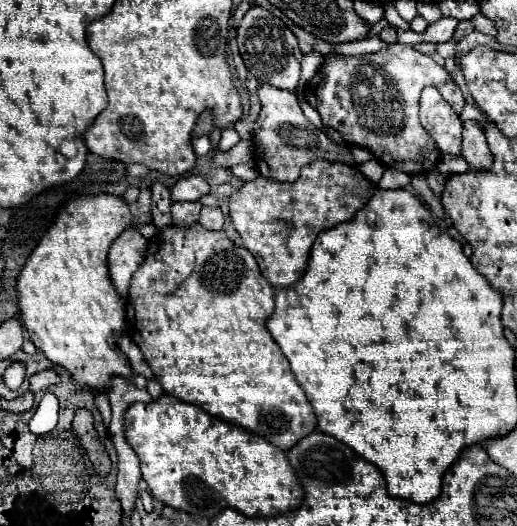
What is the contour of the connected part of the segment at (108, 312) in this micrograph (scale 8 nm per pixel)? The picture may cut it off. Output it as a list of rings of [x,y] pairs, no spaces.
[[[84,195],[72,199],[62,207],[54,225],[48,229],[38,247],[32,251],[18,279],[20,317],[26,331],[30,333],[30,341],[54,365],[64,367],[80,389],[88,389],[92,393],[96,391],[106,393],[110,387],[110,379],[116,375],[128,381],[134,379],[128,357],[116,345],[116,337],[120,333],[126,333],[126,319],[124,319],[126,311],[122,303],[124,299],[118,295],[108,275],[108,261],[106,261],[112,241],[118,239],[120,233],[128,227],[132,227],[132,213],[122,199],[114,195]]]

